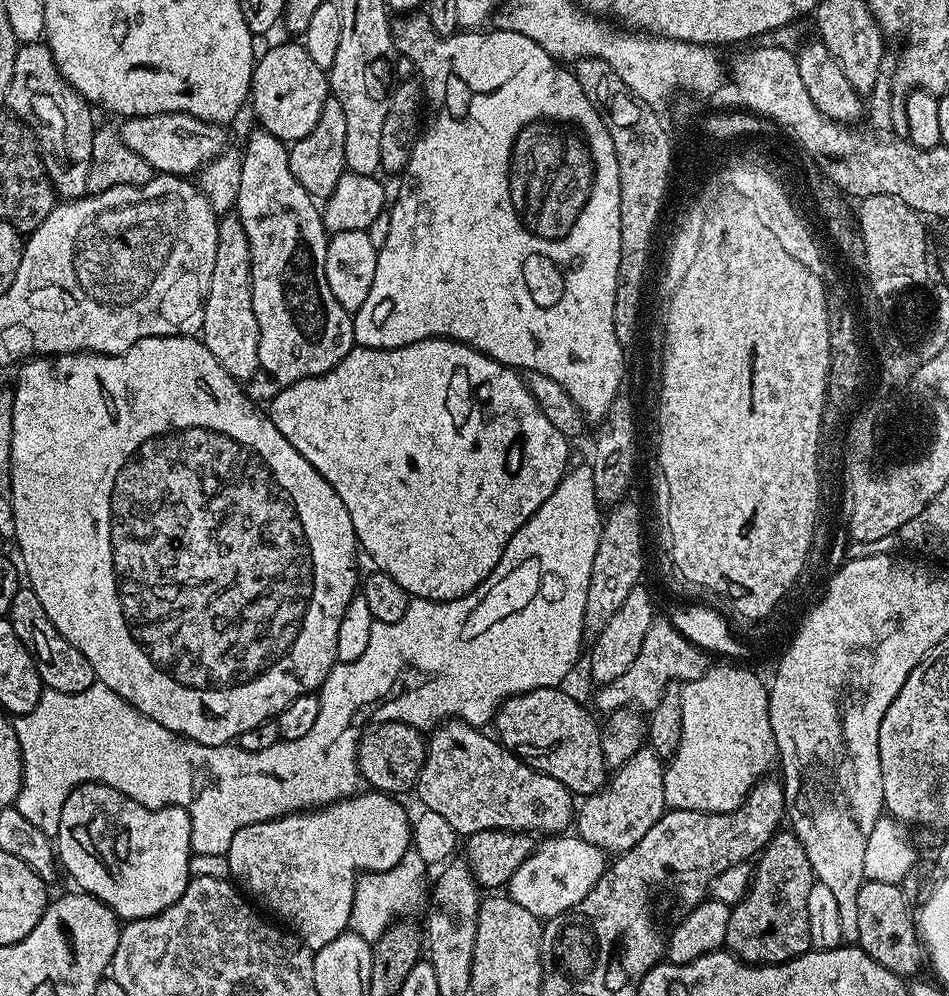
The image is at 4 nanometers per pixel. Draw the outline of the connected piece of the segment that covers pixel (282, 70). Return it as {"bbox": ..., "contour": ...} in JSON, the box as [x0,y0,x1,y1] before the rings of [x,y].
{"bbox":[250,43,330,142],"contour":[[[303,43],[276,44],[259,53],[252,69],[250,109],[256,115],[255,123],[274,138],[291,142],[306,138],[322,114],[322,106],[330,99],[328,74],[310,58]]]}

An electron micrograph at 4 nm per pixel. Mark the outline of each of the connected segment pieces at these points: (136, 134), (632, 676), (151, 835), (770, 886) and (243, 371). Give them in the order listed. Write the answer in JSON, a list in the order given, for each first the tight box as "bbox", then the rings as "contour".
[{"bbox":[119,112,227,175],"contour":[[[184,112],[127,117],[119,129],[126,146],[163,175],[193,175],[227,147],[226,130],[221,125]]]},{"bbox":[595,618,710,714],"contour":[[[668,618],[653,619],[650,630],[646,630],[642,638],[642,650],[638,650],[634,666],[630,666],[622,678],[614,678],[614,682],[599,685],[595,689],[596,704],[604,714],[620,708],[650,710],[658,706],[662,694],[671,684],[702,678],[702,674],[706,674],[710,667],[708,659],[709,653],[687,640]]]},{"bbox":[54,784,194,921],"contour":[[[80,784],[68,795],[60,811],[58,834],[54,838],[58,864],[72,875],[77,889],[89,892],[116,911],[121,921],[141,920],[166,910],[186,890],[190,873],[188,860],[194,855],[190,842],[190,818],[184,808],[147,808],[134,798],[105,784]]]},{"bbox":[724,830,813,964],"contour":[[[791,830],[777,831],[755,861],[752,883],[747,894],[732,908],[730,926],[726,926],[724,939],[727,951],[746,964],[784,964],[787,960],[806,954],[812,948],[806,897],[810,894],[813,882],[812,863],[810,858],[806,858],[806,850],[800,839]]]},{"bbox":[200,214,261,382],"contour":[[[224,214],[218,220],[218,250],[214,253],[214,275],[210,277],[210,290],[206,294],[204,317],[200,327],[204,345],[218,358],[218,362],[235,380],[247,382],[261,371],[258,362],[258,318],[254,318],[252,301],[252,263],[250,262],[250,242],[239,216]]]}]

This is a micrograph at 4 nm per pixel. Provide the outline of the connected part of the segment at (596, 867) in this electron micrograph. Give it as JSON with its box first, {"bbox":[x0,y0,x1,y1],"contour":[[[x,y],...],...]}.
{"bbox":[506,834,606,918],"contour":[[[556,834],[545,840],[548,840],[545,844],[537,843],[533,847],[530,858],[514,870],[506,885],[507,895],[518,906],[526,906],[530,914],[541,918],[560,915],[578,906],[606,871],[606,854],[598,846],[590,846],[581,836]]]}

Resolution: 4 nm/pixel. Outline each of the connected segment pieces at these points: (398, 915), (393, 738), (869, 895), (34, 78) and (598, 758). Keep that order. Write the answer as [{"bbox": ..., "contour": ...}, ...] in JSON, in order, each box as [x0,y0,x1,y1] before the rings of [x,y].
[{"bbox":[349,850,430,942],"contour":[[[410,850],[402,858],[402,862],[398,862],[398,866],[394,866],[388,872],[365,872],[357,879],[356,889],[354,890],[354,906],[350,910],[349,929],[356,932],[362,938],[366,938],[370,942],[374,942],[379,938],[390,925],[403,921],[405,918],[412,918],[416,911],[423,909],[426,904],[426,897],[430,892],[430,880],[424,877],[426,863],[419,854]]]},{"bbox":[356,720,426,794],"contour":[[[387,720],[384,724],[374,724],[365,727],[360,733],[360,744],[356,747],[356,761],[360,767],[360,775],[363,783],[369,789],[389,794],[411,793],[420,780],[420,771],[424,765],[424,750],[426,736],[413,724],[403,724],[400,720]]]},{"bbox":[858,879,926,978],"contour":[[[865,879],[858,890],[858,947],[867,956],[874,958],[886,970],[893,972],[895,976],[909,978],[923,965],[926,953],[920,942],[920,934],[916,930],[913,909],[910,901],[904,896],[901,885],[887,884],[886,882],[874,882]]]},{"bbox":[3,43,96,202],"contour":[[[47,43],[17,47],[14,74],[10,74],[10,86],[3,103],[7,111],[32,129],[41,149],[47,153],[48,177],[57,197],[67,202],[89,195],[90,158],[96,133],[92,124],[94,108],[70,86],[70,82],[66,82],[66,78],[62,78]]]},{"bbox":[494,686,610,797],"contour":[[[560,686],[539,688],[504,701],[494,717],[494,729],[496,728],[497,732],[495,735],[499,743],[519,756],[521,760],[526,761],[534,770],[542,774],[550,774],[550,778],[558,778],[558,782],[562,782],[562,786],[566,786],[573,797],[593,796],[604,787],[610,776],[610,768],[604,761],[600,741],[601,725],[596,724],[595,718],[570,693],[563,692],[564,690]]]}]

